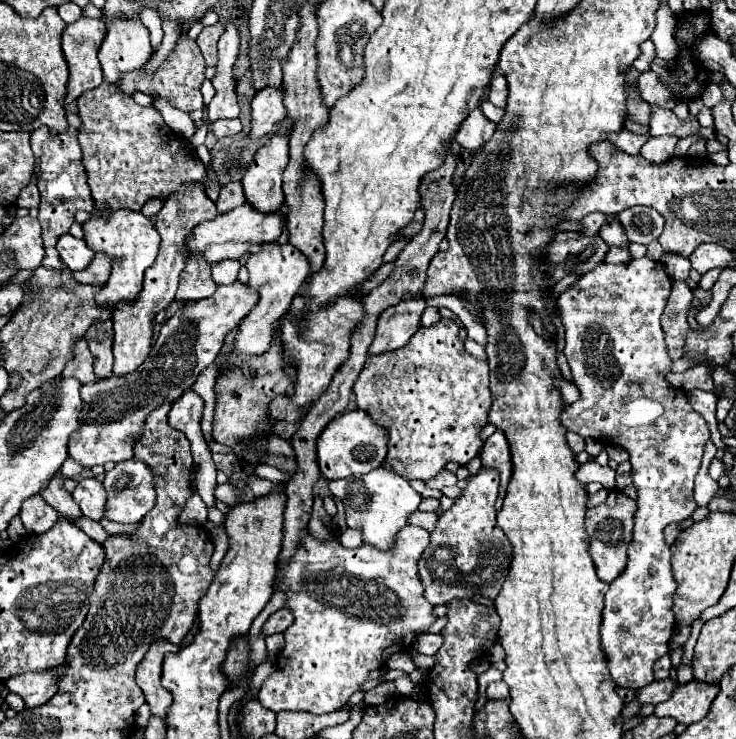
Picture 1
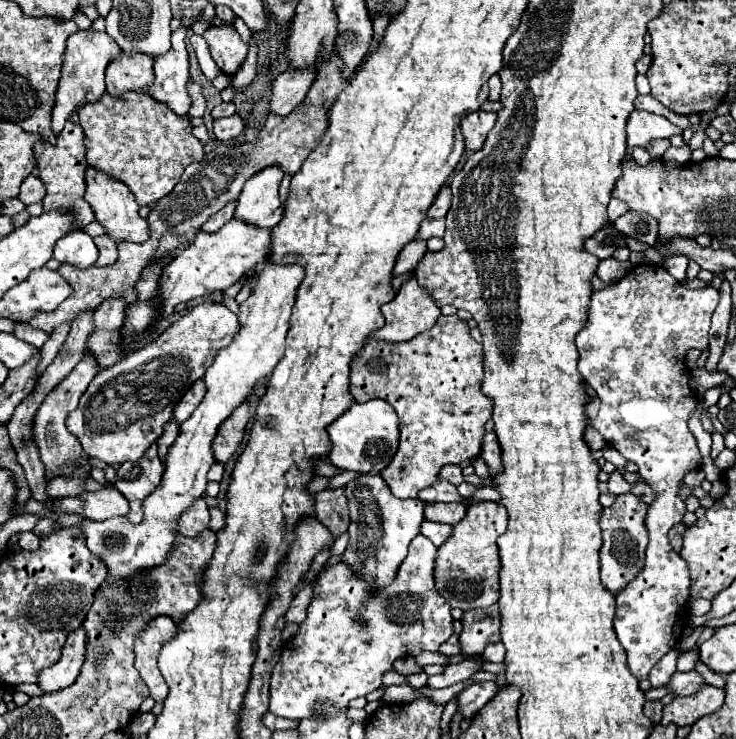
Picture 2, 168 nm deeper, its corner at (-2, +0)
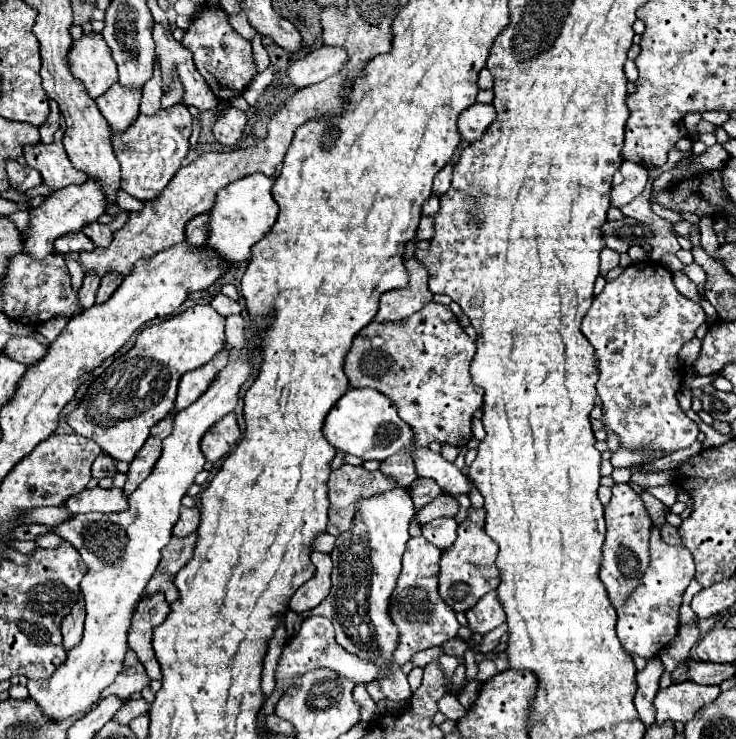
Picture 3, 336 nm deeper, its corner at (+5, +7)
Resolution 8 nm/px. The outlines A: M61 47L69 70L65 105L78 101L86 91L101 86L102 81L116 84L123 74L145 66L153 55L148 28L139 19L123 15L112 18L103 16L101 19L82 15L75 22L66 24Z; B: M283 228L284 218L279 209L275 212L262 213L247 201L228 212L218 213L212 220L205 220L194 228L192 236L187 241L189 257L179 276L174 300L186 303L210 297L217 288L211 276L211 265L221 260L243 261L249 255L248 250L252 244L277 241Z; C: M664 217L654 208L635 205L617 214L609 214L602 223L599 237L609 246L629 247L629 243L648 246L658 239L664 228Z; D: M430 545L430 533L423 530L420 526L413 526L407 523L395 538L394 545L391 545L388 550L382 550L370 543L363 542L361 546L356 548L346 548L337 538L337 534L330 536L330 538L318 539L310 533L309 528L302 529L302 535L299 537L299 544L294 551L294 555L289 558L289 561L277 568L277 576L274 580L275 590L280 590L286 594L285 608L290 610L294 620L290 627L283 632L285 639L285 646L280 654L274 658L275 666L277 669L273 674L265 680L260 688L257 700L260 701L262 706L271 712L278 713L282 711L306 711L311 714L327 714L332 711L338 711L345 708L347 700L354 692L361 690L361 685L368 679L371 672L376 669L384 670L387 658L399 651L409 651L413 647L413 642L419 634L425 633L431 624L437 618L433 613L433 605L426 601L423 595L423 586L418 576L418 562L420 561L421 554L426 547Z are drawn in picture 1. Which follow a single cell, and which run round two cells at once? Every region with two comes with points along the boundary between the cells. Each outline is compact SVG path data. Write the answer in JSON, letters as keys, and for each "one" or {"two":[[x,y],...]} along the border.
{"A":{"two":[[100,19],[103,21],[104,32],[97,52],[97,58],[104,80]]},"B":{"two":[[189,255],[199,252],[210,265]]},"C":{"two":[[617,215],[617,219],[624,228],[629,242]]},"D":"one"}

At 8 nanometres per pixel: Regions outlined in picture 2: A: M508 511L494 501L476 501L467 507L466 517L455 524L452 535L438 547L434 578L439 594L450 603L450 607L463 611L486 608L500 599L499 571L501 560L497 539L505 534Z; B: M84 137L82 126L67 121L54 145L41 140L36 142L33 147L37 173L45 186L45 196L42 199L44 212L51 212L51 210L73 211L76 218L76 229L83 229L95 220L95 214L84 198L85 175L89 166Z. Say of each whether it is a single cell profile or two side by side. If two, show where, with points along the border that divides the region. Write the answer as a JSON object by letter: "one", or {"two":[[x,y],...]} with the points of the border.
{"A":"one","B":"one"}

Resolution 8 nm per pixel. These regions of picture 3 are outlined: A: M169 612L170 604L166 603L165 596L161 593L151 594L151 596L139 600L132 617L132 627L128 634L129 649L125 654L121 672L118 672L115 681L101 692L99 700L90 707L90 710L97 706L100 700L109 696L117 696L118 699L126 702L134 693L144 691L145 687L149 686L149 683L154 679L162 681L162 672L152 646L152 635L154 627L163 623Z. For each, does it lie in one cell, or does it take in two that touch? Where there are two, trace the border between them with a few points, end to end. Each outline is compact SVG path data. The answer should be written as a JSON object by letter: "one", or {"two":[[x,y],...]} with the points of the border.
{"A":{"two":[[129,648],[135,653],[151,680]]}}

